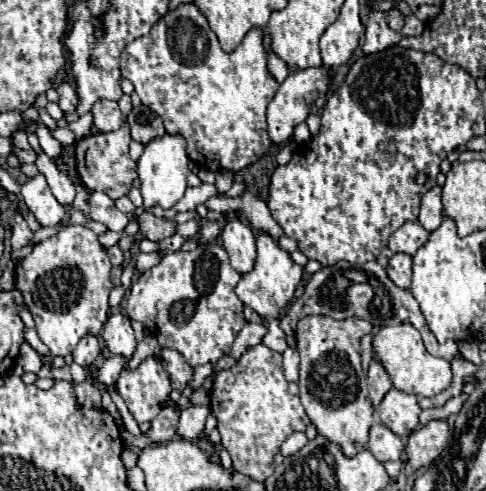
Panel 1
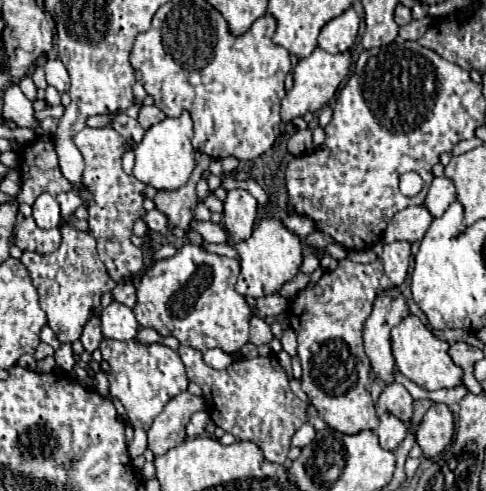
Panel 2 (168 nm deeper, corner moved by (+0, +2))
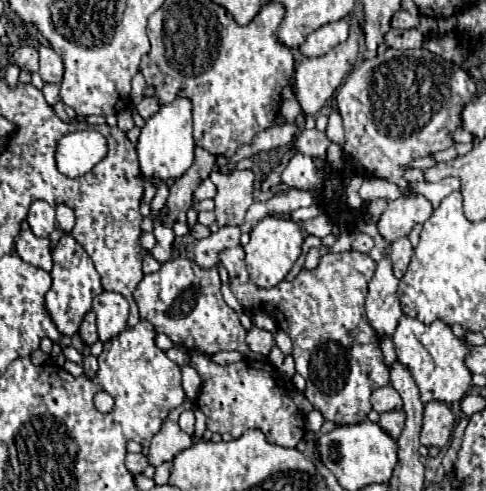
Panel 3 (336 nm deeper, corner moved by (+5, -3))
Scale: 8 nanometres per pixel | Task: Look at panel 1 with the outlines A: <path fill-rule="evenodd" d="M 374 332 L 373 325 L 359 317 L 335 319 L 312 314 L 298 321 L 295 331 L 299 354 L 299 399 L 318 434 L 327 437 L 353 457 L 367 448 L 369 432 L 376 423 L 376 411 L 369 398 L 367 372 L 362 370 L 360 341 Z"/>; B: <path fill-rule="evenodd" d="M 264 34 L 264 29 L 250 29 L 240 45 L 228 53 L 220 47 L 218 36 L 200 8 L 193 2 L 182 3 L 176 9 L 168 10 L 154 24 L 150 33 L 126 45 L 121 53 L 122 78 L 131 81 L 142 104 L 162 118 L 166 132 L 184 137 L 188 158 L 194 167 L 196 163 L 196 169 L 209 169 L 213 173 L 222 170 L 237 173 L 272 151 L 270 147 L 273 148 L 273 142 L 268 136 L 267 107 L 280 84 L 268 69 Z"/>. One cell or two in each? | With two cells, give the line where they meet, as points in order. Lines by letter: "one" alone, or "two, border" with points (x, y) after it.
A: one
B: one

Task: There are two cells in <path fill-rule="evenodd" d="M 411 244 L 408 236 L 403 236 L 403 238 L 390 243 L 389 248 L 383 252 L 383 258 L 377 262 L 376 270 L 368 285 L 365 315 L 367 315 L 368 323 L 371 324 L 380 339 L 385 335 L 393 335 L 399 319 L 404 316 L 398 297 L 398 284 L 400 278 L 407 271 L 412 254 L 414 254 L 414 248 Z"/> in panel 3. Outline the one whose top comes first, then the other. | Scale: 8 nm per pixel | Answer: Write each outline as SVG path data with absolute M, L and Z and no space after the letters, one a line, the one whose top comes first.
M403 236L403 238L389 244L392 270L397 279L402 278L409 267L412 254L414 254L414 248L411 244L408 236Z
M388 248L383 252L383 258L377 262L368 285L365 304L368 323L380 339L385 335L393 335L399 319L404 316L398 297L399 281L392 270Z

